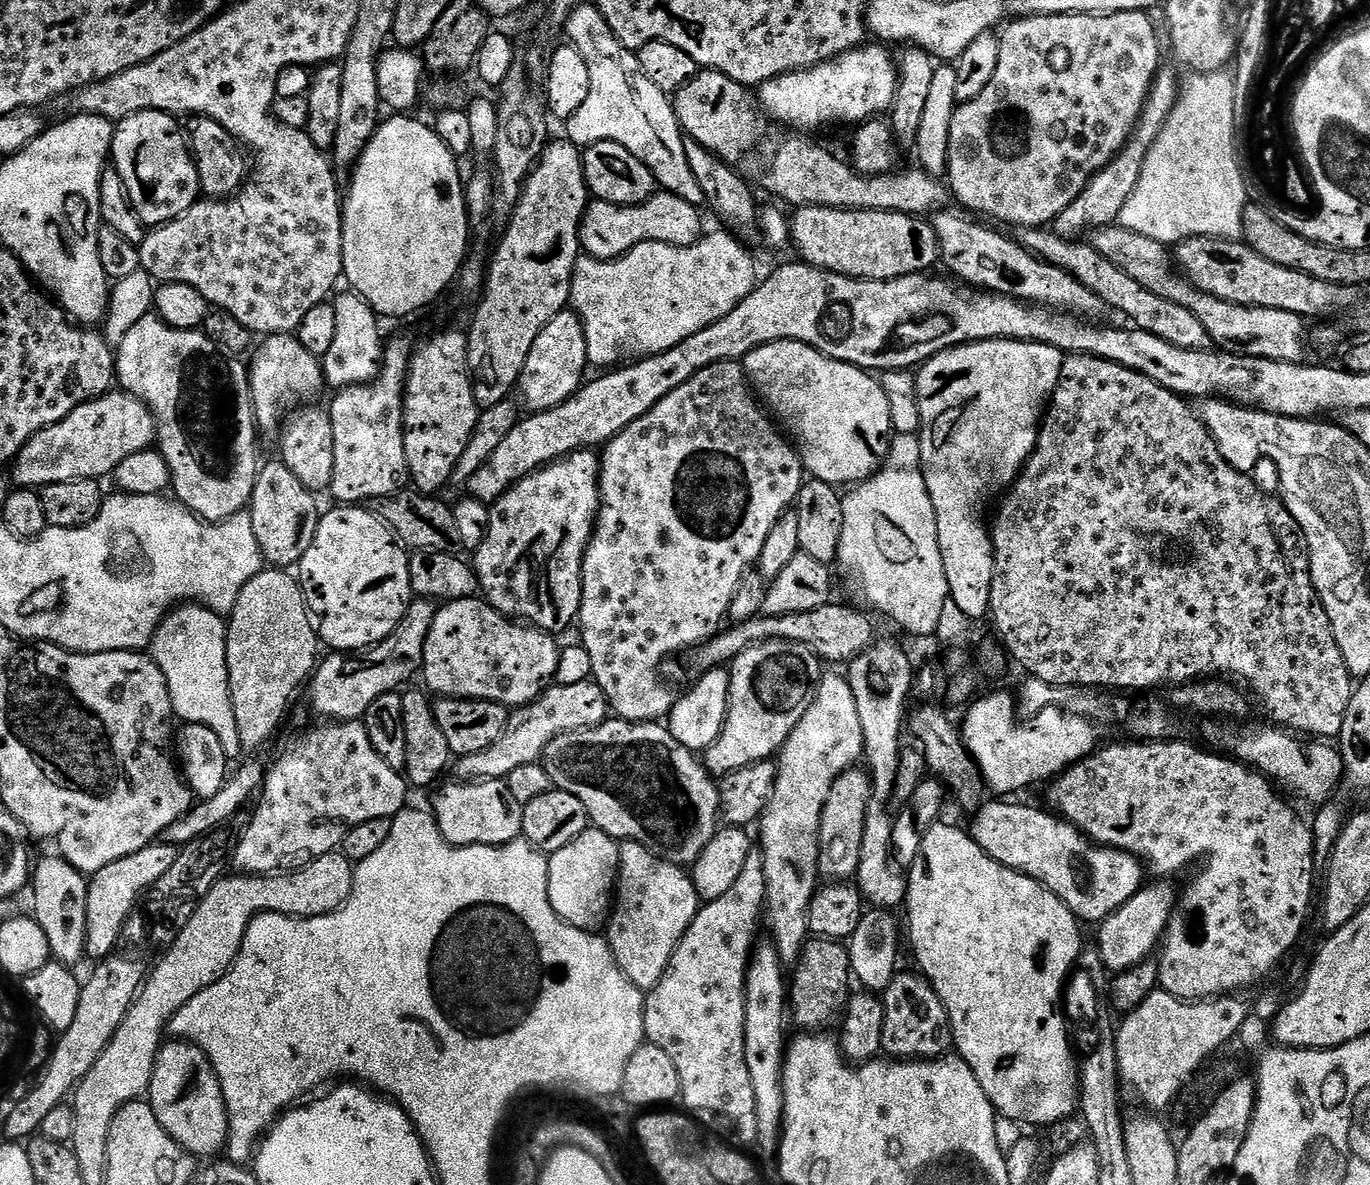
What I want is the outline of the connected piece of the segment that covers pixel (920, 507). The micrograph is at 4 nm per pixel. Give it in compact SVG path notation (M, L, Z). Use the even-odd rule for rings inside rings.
M893 450L875 476L855 485L849 492L852 493L842 499L839 567L849 568L860 579L869 602L894 623L901 624L910 635L935 637L942 606L949 595L946 570L942 570L942 550L938 546L934 502L930 502L930 490L926 490L926 478L922 474L922 454L919 450Z

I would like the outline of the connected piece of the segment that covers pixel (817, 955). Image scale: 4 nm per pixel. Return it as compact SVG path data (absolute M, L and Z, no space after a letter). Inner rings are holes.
M809 939L794 971L790 976L791 1019L796 1019L800 1030L827 1029L827 1024L848 1007L848 983L853 983L854 975L847 947L838 940Z

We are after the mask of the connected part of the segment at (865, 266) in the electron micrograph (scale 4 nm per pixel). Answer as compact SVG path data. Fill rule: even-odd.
M810 206L798 208L790 216L790 240L800 251L799 259L834 274L849 276L855 280L893 280L903 276L919 276L927 273L942 260L940 239L927 219L908 216L904 212L879 212L878 210L842 210Z

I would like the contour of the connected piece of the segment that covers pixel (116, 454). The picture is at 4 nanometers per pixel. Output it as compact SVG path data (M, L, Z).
M109 390L97 400L78 406L62 422L34 434L11 465L10 480L21 488L39 490L58 482L111 477L130 454L149 451L155 439L156 419L152 411L137 396Z

